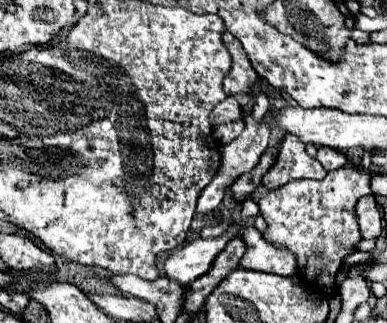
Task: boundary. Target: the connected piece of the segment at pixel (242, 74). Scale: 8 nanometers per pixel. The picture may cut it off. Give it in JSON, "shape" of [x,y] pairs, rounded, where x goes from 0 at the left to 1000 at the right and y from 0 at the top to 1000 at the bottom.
{"shape":[[[571,105],[576,111],[576,130],[581,130],[581,149],[592,155],[597,167],[597,217],[592,229],[581,235],[581,254],[576,254],[576,279],[581,291],[592,297],[618,297],[628,285],[649,291],[669,254],[664,241],[664,223],[659,211],[649,204],[633,155],[623,149],[623,136],[612,130],[612,118],[602,105]]]}

